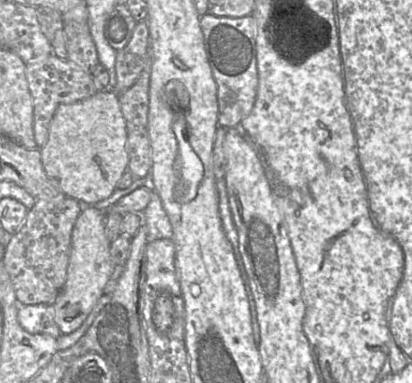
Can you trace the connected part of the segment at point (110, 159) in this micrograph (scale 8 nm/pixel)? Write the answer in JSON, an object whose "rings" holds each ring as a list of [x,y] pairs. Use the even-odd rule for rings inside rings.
{"rings":[[[112,90],[97,91],[87,99],[60,105],[49,126],[48,140],[40,149],[41,162],[46,174],[56,179],[62,192],[82,205],[91,205],[111,196],[116,183],[127,171],[129,155],[126,149],[126,121],[122,114],[118,95]]]}

